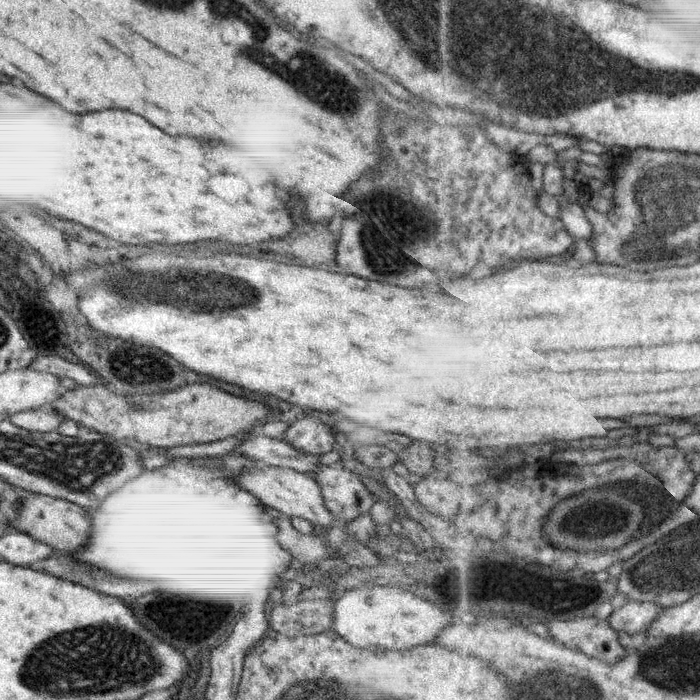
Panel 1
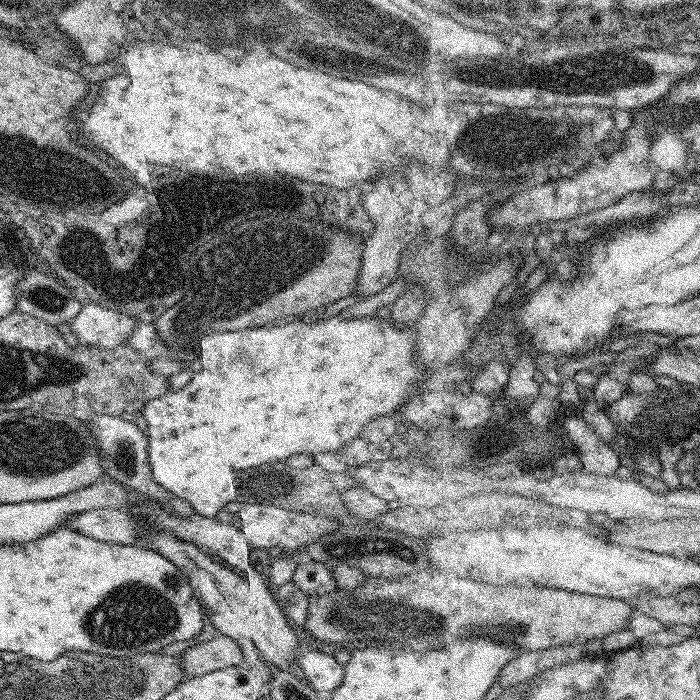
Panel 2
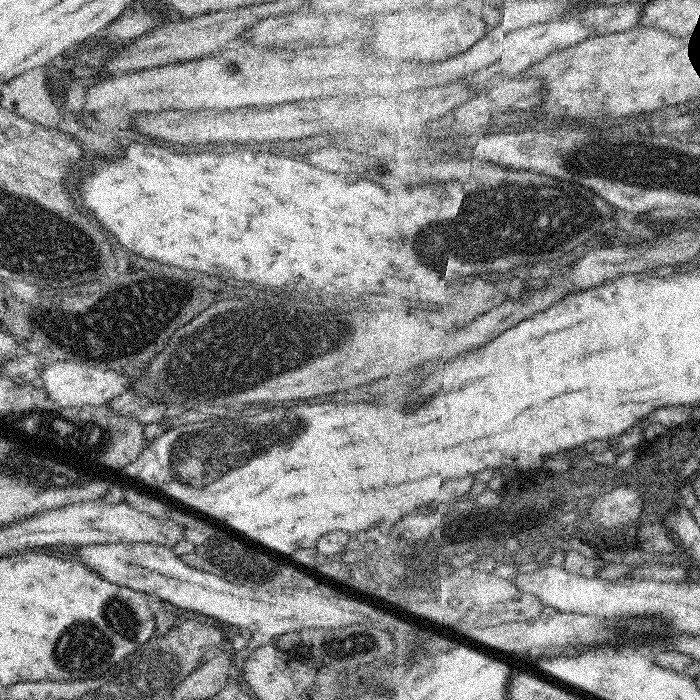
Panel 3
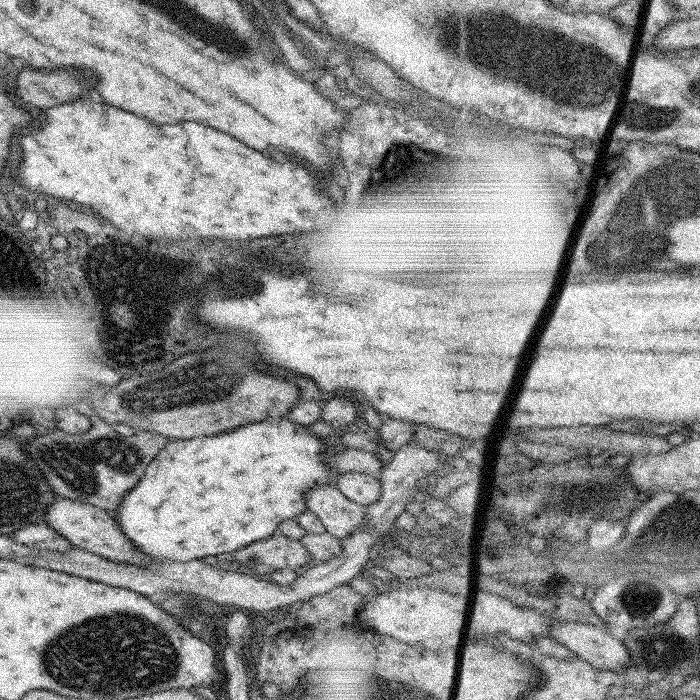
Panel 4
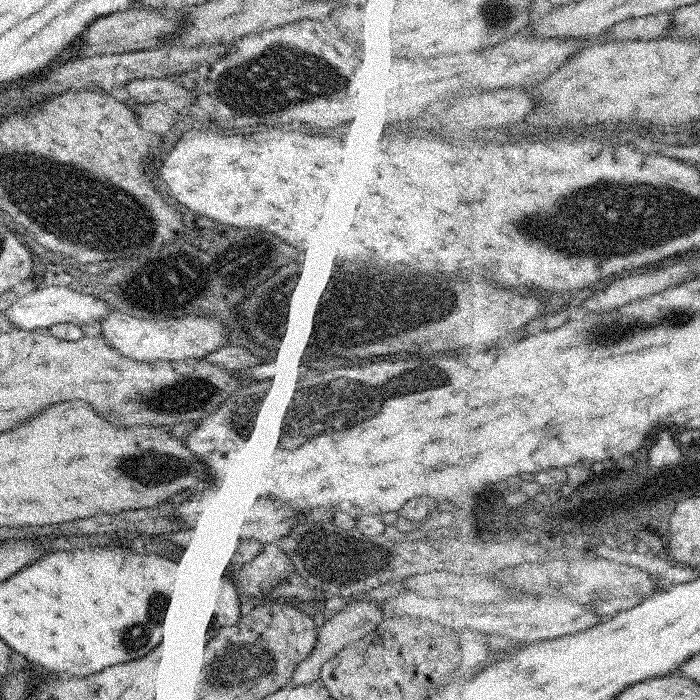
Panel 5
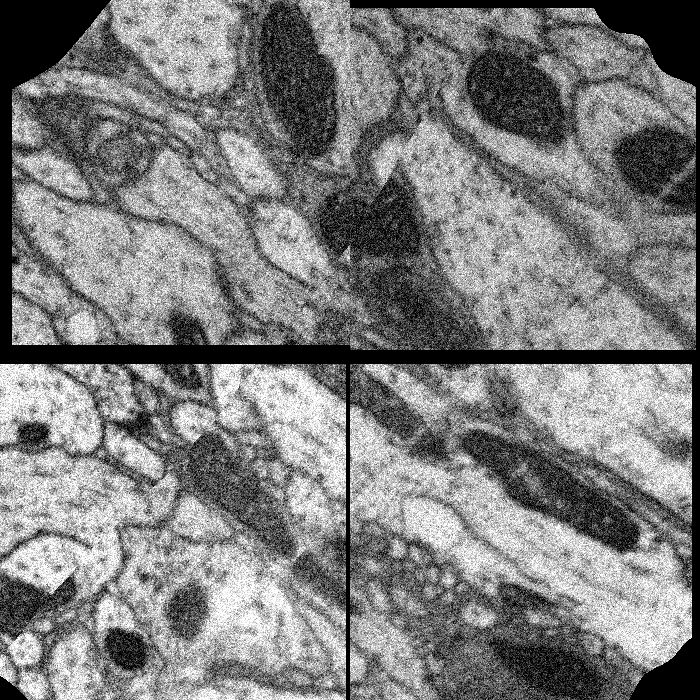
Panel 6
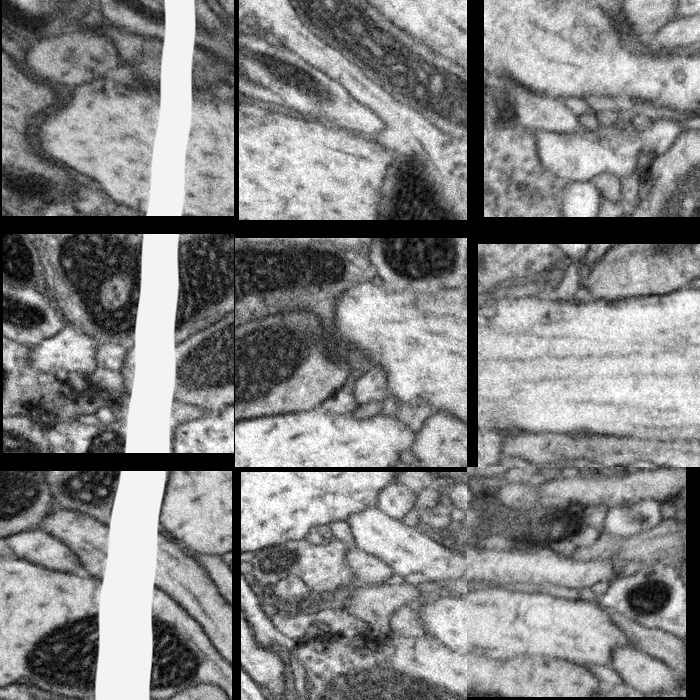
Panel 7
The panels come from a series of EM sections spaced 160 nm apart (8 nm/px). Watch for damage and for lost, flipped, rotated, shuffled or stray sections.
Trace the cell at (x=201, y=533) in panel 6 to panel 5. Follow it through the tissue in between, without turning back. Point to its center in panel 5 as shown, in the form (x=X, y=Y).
(x=360, y=618)

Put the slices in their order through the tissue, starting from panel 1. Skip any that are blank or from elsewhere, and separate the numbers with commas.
1, 4, 7, 2, 3, 5, 6

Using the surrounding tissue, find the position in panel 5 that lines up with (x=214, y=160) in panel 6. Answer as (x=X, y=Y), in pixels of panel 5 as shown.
(x=85, y=322)

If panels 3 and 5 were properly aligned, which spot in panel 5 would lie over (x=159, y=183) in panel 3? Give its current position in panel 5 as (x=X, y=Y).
(x=202, y=151)

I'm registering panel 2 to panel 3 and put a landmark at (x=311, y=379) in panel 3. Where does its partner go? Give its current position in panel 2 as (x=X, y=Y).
(x=357, y=278)

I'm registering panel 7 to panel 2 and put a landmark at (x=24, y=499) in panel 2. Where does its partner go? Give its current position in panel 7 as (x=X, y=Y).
(x=2, y=529)

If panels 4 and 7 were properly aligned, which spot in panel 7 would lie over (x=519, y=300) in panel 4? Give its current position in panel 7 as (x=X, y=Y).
(x=523, y=306)

